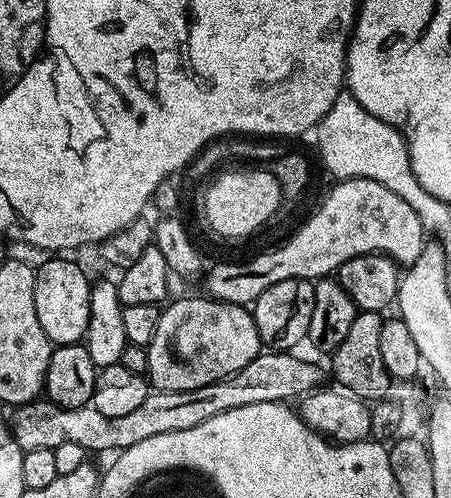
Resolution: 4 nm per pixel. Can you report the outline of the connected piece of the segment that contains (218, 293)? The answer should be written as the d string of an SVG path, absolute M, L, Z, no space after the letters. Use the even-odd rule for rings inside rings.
M345 179L334 185L323 204L280 247L263 251L248 263L219 263L211 272L208 270L206 294L221 303L251 305L277 281L319 281L358 255L388 255L400 265L418 261L425 232L420 212L416 208L414 211L408 200L372 179Z

